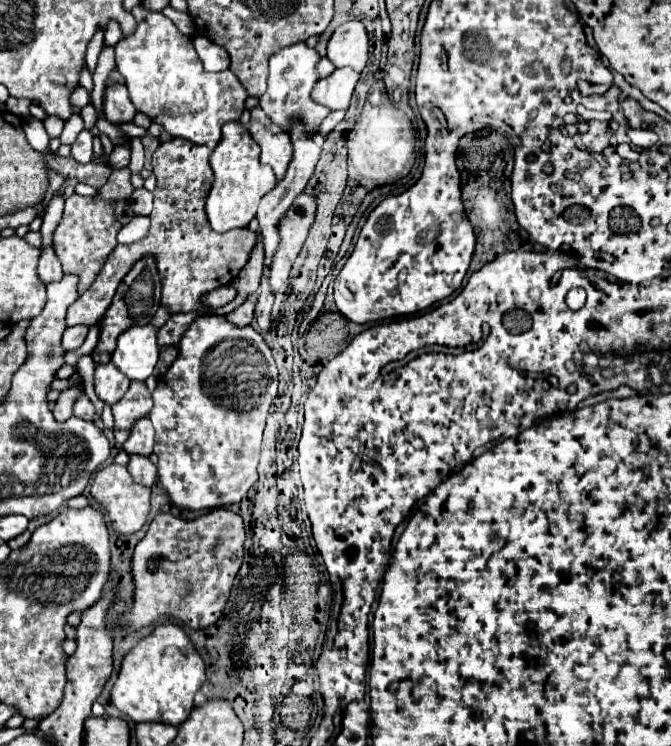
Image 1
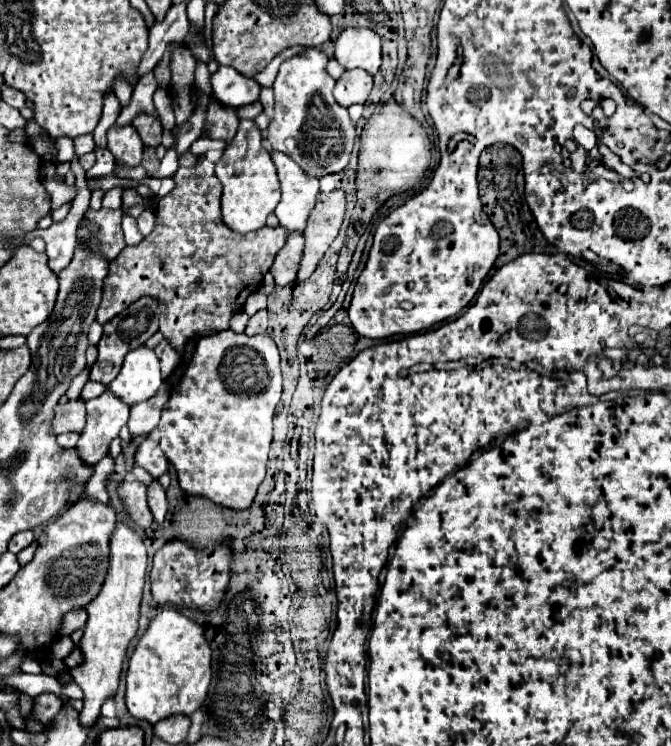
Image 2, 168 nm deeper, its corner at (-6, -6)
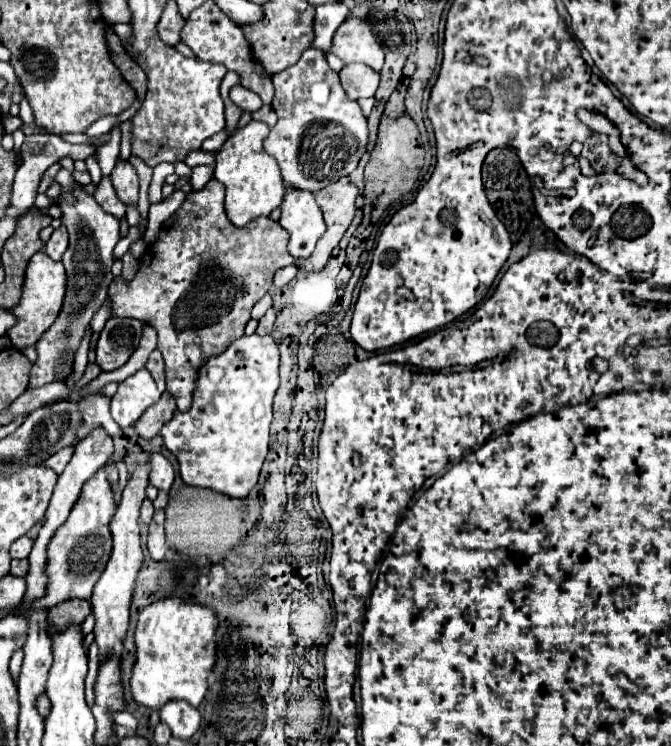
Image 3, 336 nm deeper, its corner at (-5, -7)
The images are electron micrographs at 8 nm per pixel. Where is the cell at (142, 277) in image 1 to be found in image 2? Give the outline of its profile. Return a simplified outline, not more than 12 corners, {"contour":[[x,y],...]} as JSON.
{"contour":[[140,297],[104,325],[90,381],[108,385],[124,355],[158,331],[160,303]]}

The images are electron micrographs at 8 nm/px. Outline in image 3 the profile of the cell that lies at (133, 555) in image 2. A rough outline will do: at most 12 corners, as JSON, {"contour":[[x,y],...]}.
{"contour":[[149,464],[129,478],[111,522],[113,552],[91,596],[107,654],[129,628],[143,564],[139,508]]}

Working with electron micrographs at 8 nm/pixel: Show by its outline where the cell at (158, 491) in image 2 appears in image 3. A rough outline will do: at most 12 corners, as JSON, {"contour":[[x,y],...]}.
{"contour":[[163,510],[149,524],[147,550],[155,562],[165,556]]}

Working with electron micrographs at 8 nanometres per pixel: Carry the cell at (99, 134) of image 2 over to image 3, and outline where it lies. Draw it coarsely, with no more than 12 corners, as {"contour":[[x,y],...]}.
{"contour":[[95,154],[85,160],[92,182],[99,184],[102,178]]}

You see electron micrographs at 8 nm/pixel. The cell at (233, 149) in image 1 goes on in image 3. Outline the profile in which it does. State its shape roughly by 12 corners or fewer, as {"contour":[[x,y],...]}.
{"contour":[[251,120],[215,156],[227,216],[245,226],[285,196],[269,126]]}

